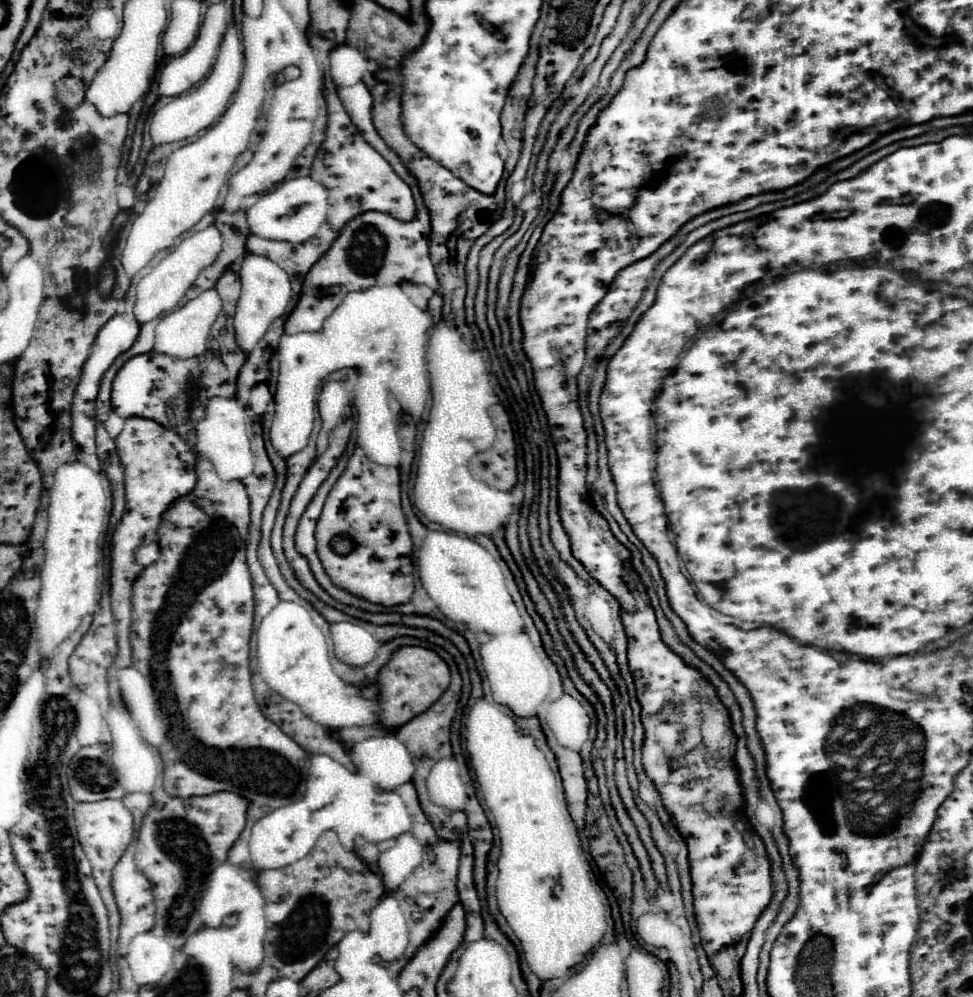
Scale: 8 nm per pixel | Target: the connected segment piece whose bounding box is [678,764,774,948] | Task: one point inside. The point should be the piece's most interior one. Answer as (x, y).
(731, 877)

